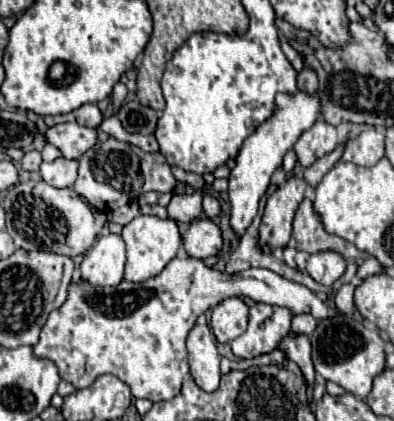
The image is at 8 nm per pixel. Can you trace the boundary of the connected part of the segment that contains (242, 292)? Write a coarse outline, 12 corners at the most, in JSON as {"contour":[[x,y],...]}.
{"contour":[[174,258],[116,288],[72,282],[34,354],[88,388],[180,394],[186,336],[226,298],[340,310],[264,268]]}

